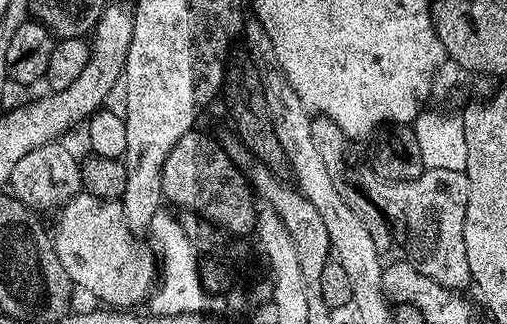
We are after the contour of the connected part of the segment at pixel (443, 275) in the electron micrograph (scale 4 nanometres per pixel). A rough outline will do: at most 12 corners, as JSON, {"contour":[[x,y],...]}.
{"contour":[[425,169],[361,190],[403,222],[409,261],[452,289],[465,257],[466,171]]}

